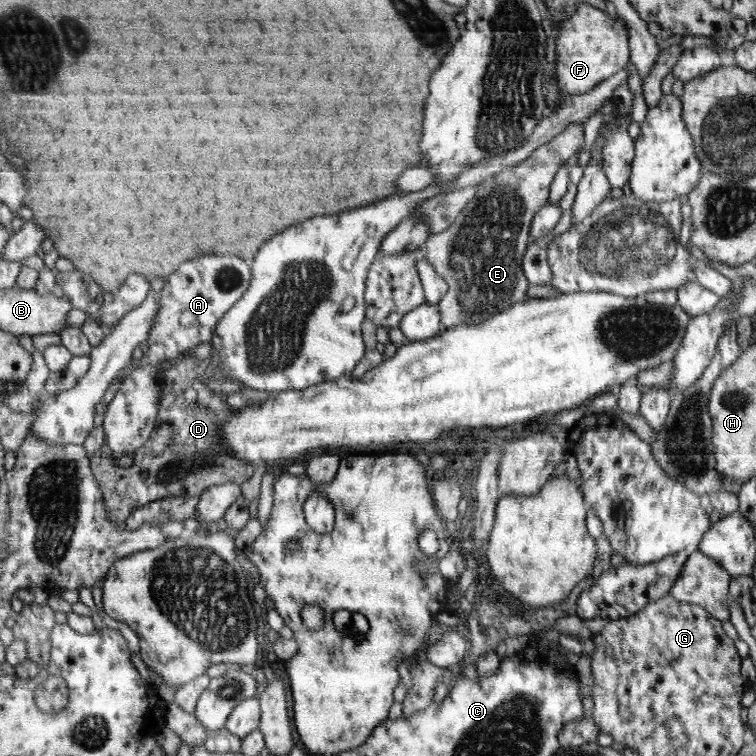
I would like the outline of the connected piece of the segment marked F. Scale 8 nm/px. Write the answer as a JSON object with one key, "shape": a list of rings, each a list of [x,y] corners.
{"shape":[[[581,4],[575,14],[564,20],[557,30],[556,79],[560,93],[582,95],[592,91],[600,82],[627,69],[632,60],[630,30],[617,10]]]}

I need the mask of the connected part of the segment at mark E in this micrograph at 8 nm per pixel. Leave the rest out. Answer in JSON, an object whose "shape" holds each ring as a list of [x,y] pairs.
{"shape":[[[583,122],[570,124],[561,134],[558,134],[548,144],[541,146],[536,152],[521,164],[506,168],[498,175],[487,179],[479,186],[474,199],[467,209],[455,220],[448,230],[431,235],[425,242],[426,258],[436,271],[444,276],[449,284],[449,291],[440,302],[443,329],[459,325],[481,324],[493,315],[499,314],[517,302],[525,301],[529,280],[523,268],[525,253],[528,251],[532,238],[531,228],[537,213],[549,202],[553,182],[583,144]]]}

